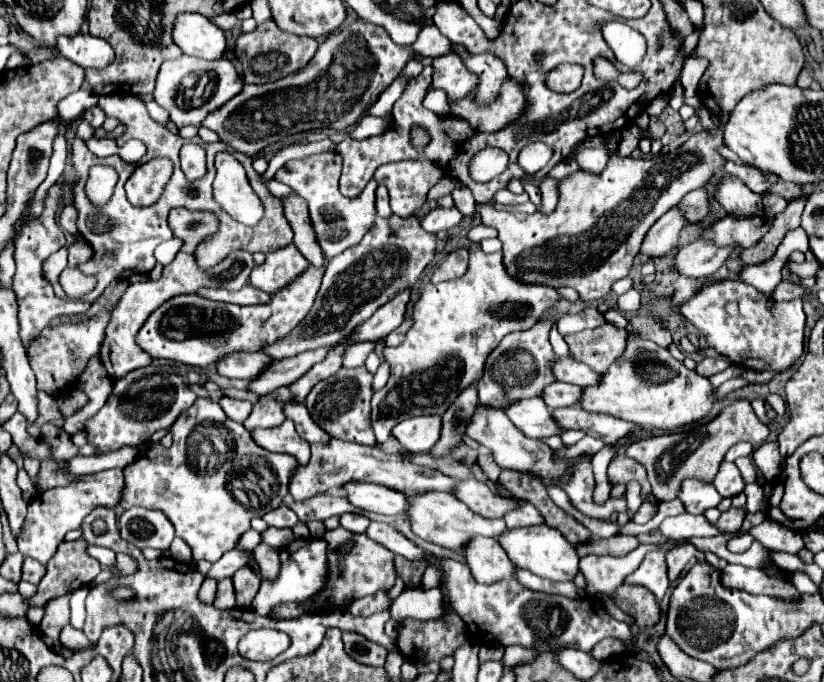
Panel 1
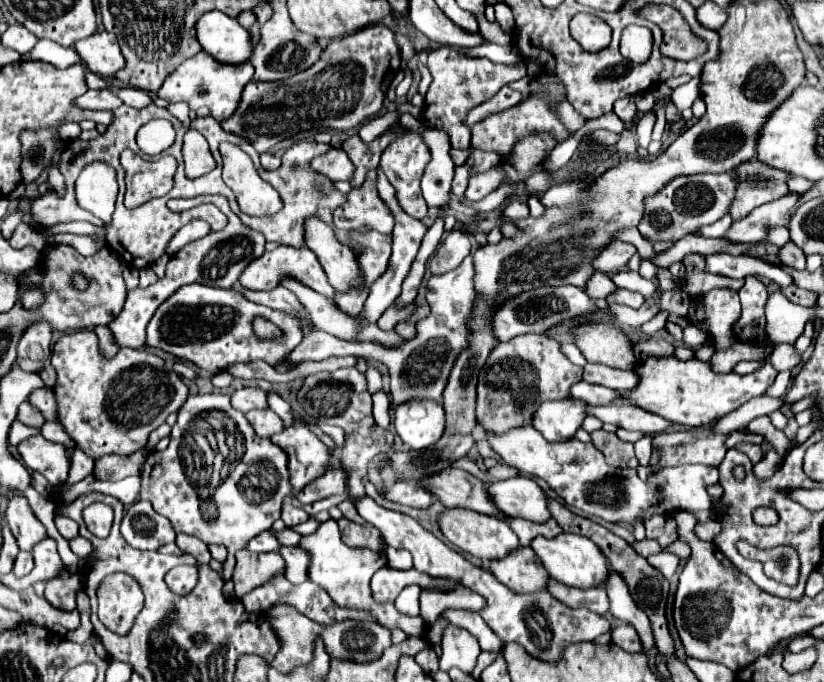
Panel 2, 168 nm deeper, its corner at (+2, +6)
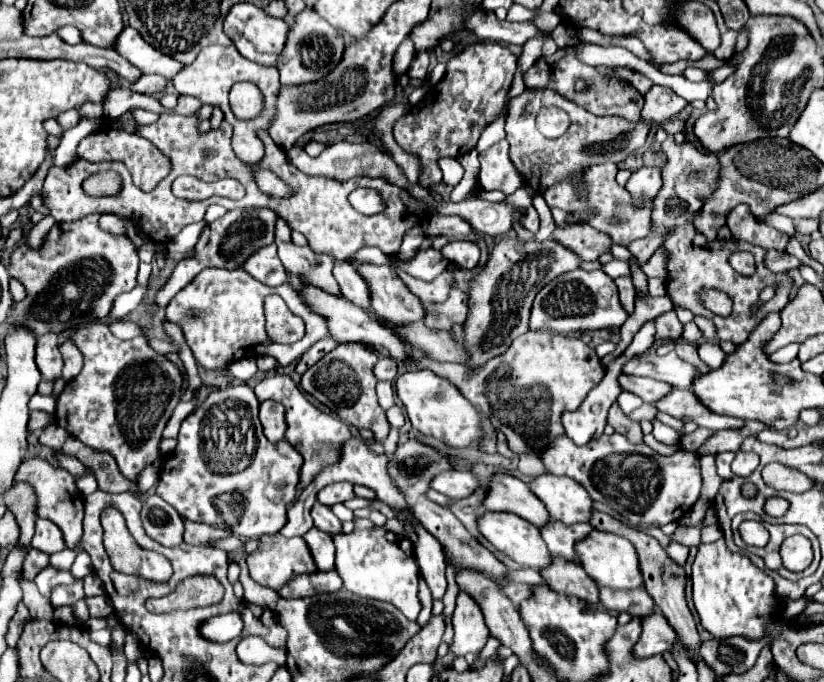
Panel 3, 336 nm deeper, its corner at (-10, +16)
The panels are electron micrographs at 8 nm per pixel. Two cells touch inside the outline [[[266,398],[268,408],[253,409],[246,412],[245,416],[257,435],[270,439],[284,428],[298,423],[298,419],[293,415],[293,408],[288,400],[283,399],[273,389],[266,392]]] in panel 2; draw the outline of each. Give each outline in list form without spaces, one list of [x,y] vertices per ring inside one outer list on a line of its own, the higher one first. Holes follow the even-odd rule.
[[[273,389],[266,392],[266,398],[268,407],[273,410],[273,412],[277,413],[279,418],[283,420],[284,428],[289,428],[290,426],[295,425],[295,423],[298,423],[298,419],[293,415],[293,408],[288,400],[283,399]]]
[[[269,407],[264,409],[253,409],[245,413],[247,420],[255,433],[263,438],[270,439],[272,435],[283,431],[283,420]]]

